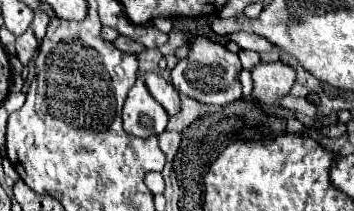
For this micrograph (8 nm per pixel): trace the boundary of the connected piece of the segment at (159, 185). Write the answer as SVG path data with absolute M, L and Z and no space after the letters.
M148 172L146 186L150 188L152 194L162 194L164 192L164 176L160 172Z

